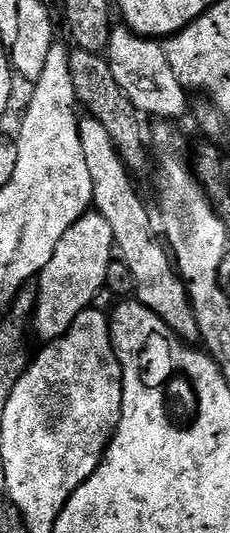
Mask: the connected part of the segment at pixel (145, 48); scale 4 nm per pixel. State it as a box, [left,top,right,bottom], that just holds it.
[107,24,191,119]

